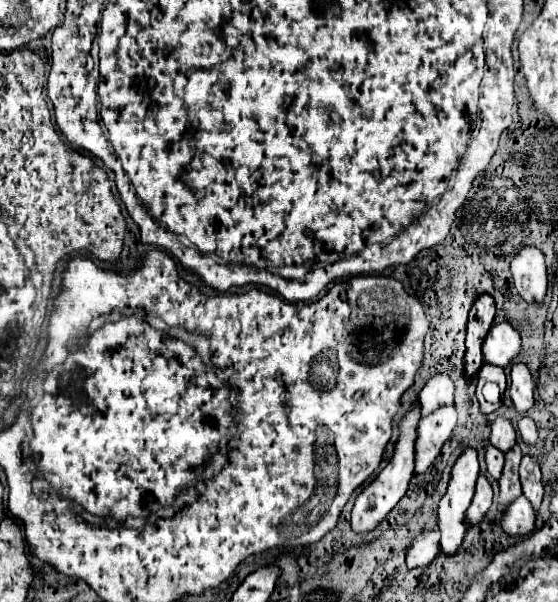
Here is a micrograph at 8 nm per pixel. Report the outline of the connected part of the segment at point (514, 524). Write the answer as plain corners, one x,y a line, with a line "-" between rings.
522,495
518,497
518,501
514,501
514,505
510,505
510,509
506,509
500,527
510,537
528,537
536,529
534,523
536,523
536,513
534,509
530,509
530,503

